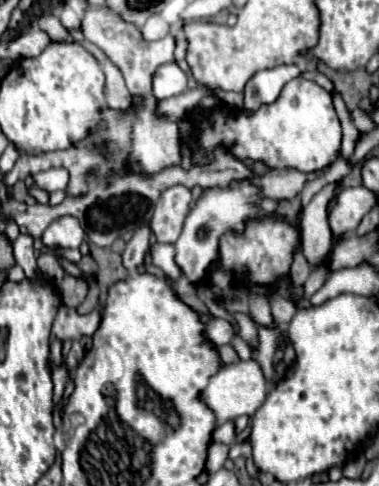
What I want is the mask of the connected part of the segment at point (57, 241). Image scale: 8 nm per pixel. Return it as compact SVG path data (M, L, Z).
M74 216L56 218L42 234L42 242L46 246L60 246L60 248L78 248L84 240L84 230Z

